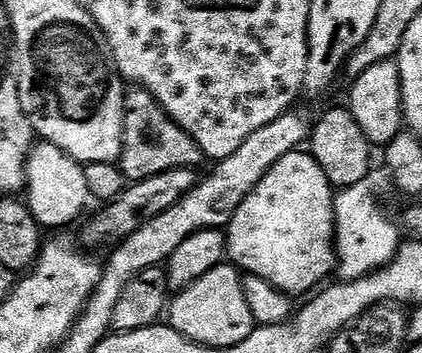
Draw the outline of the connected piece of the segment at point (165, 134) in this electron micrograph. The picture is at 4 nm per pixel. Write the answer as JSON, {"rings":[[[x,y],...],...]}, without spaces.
{"rings":[[[141,89],[127,90],[124,101],[124,129],[122,130],[120,166],[130,183],[139,183],[148,177],[156,177],[168,169],[184,169],[185,167],[198,169],[201,168],[201,163],[204,163],[204,156],[200,145],[196,145],[194,138],[184,129],[180,129],[180,125],[163,109],[160,101],[156,101],[156,97],[152,97],[152,93]]]}

